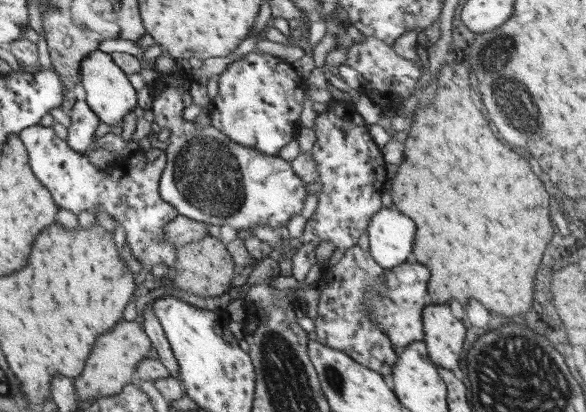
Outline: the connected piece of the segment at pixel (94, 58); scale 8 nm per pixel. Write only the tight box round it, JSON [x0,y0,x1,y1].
[79,50,137,126]

